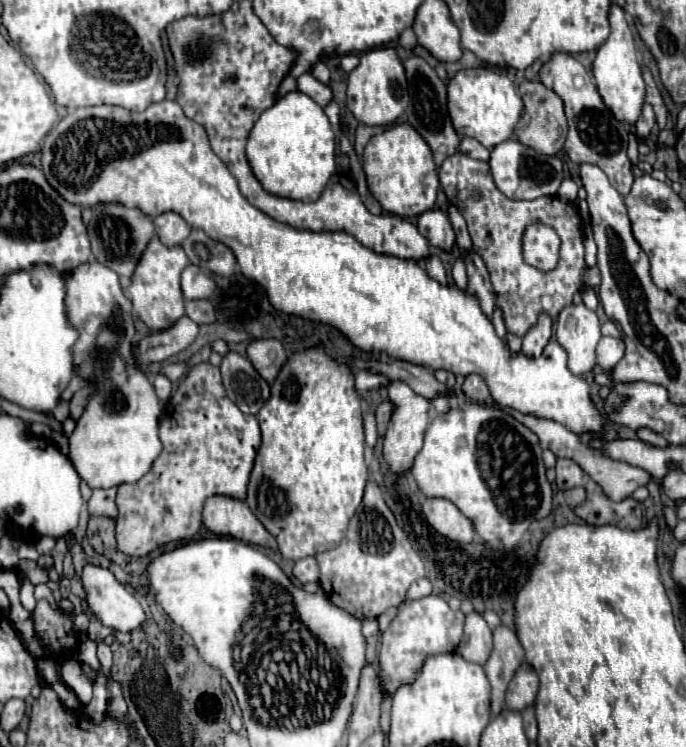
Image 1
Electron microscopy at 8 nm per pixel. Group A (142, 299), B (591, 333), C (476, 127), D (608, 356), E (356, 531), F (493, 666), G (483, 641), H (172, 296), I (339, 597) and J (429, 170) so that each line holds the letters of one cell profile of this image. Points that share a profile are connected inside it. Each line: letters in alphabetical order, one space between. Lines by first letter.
A H
B
C
D
E I
F
G
J

